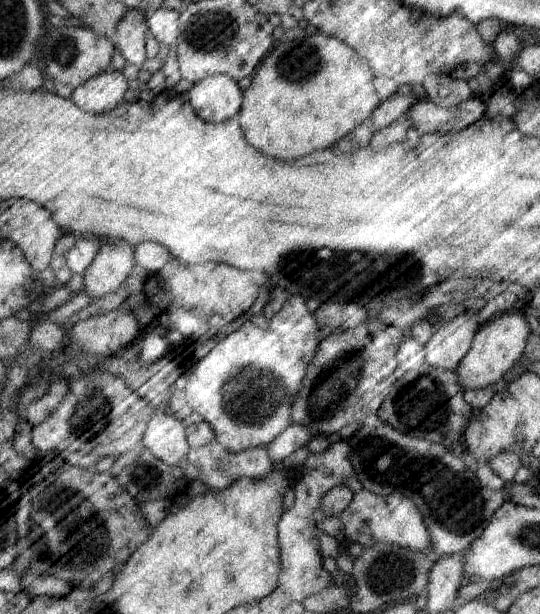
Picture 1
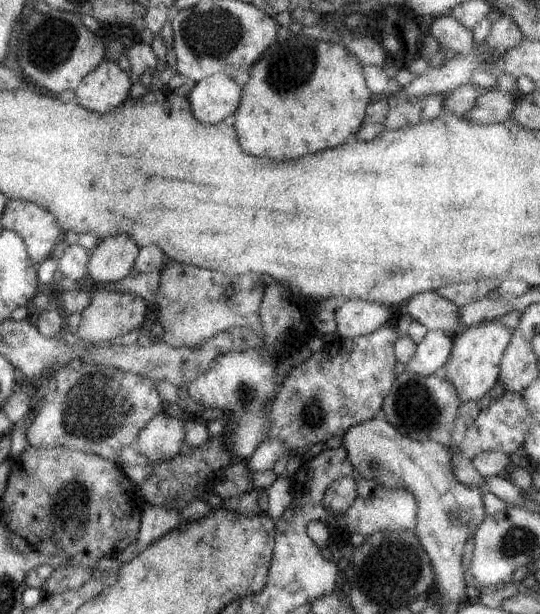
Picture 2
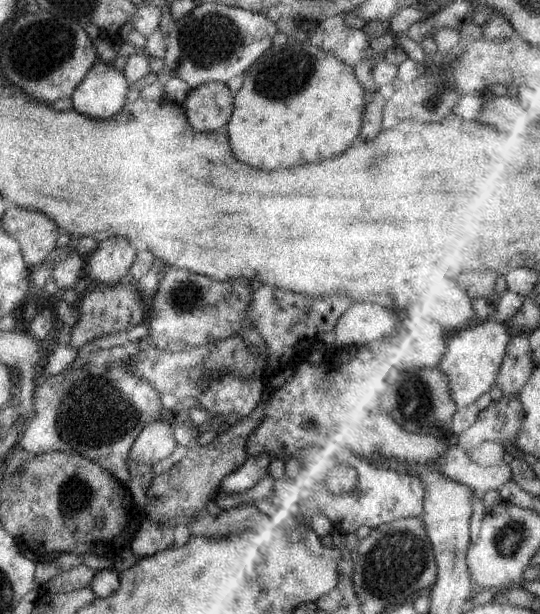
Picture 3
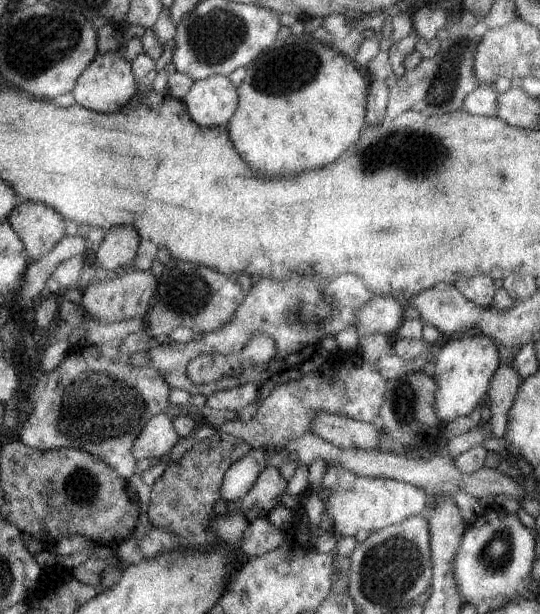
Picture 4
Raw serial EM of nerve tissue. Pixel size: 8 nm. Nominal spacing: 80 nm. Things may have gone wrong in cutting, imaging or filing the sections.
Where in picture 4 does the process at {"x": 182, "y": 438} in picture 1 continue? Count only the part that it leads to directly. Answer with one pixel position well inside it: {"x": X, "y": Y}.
{"x": 160, "y": 437}

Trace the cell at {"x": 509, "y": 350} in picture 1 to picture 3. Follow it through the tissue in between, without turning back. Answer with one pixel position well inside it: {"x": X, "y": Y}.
{"x": 475, "y": 357}

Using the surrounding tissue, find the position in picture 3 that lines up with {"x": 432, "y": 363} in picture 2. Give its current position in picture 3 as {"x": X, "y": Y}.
{"x": 435, "y": 356}

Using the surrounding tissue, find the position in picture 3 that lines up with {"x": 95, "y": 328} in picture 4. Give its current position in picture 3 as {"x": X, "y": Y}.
{"x": 91, "y": 334}

